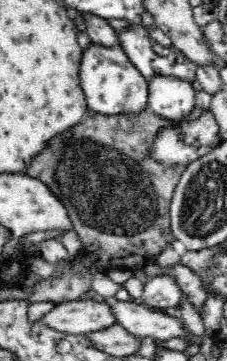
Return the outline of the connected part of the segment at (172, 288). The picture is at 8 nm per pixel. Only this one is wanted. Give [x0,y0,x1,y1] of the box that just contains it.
[140,271,185,310]

